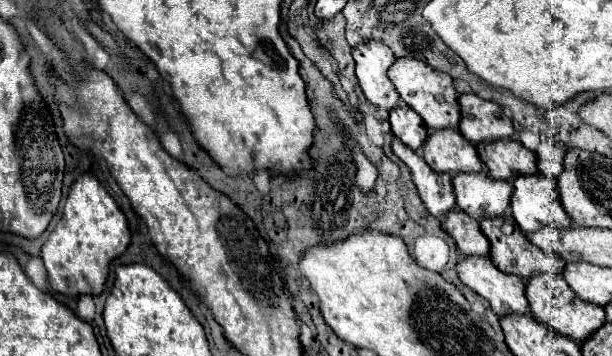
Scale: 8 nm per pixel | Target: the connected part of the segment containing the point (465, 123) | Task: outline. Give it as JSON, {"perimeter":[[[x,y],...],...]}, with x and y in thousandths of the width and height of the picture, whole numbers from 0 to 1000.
{"perimeter":[[[752,264],[752,371],[771,399],[801,399],[810,388],[833,388],[840,376],[837,337],[810,287],[788,281],[778,264]]]}

